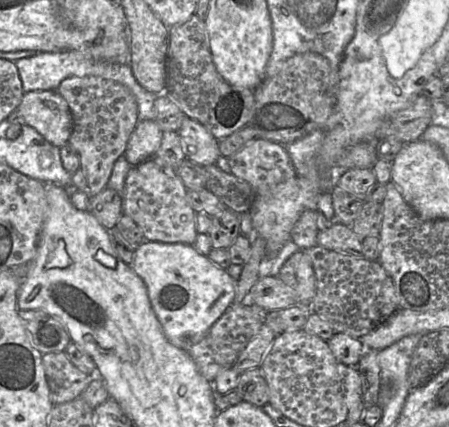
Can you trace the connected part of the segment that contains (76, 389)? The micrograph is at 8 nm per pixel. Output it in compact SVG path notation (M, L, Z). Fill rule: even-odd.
M65 351L43 354L42 363L54 405L80 397L93 377L77 368Z

